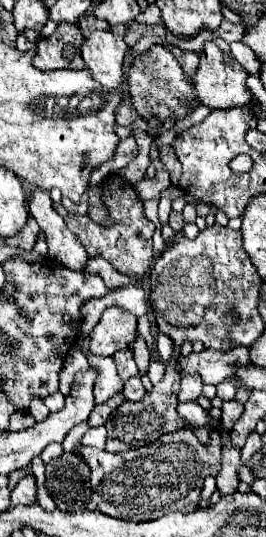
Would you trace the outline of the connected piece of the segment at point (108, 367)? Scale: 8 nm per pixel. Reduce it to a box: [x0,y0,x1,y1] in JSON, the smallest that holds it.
[86,354,122,404]

